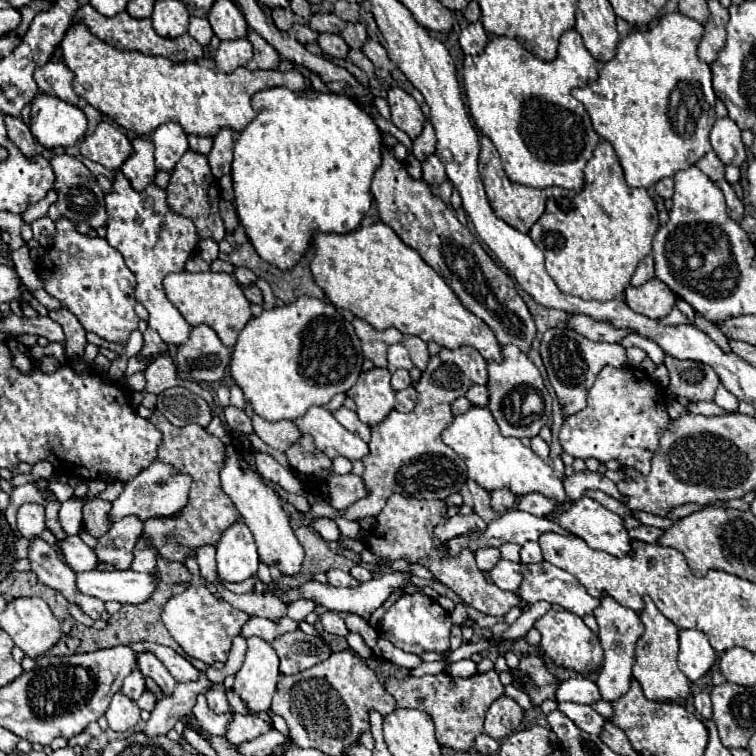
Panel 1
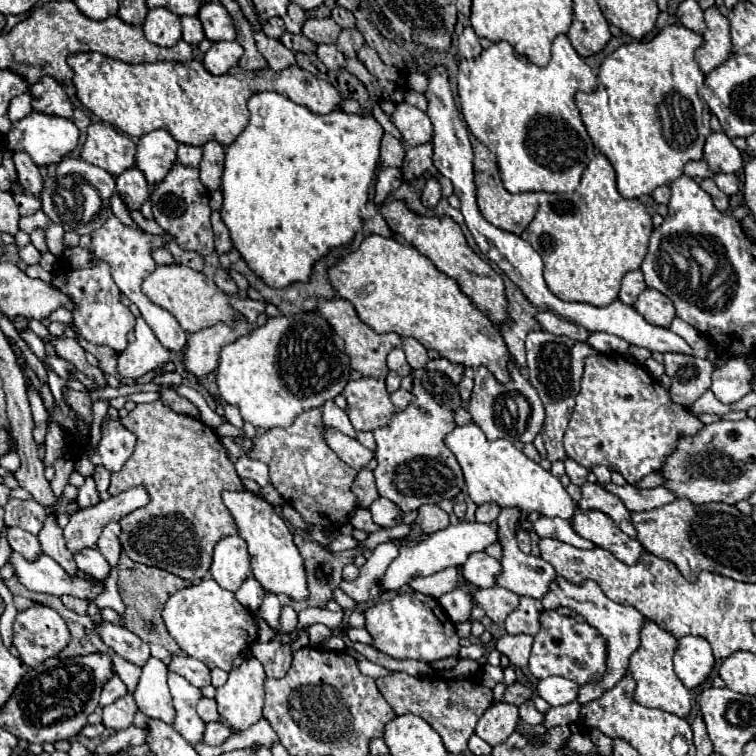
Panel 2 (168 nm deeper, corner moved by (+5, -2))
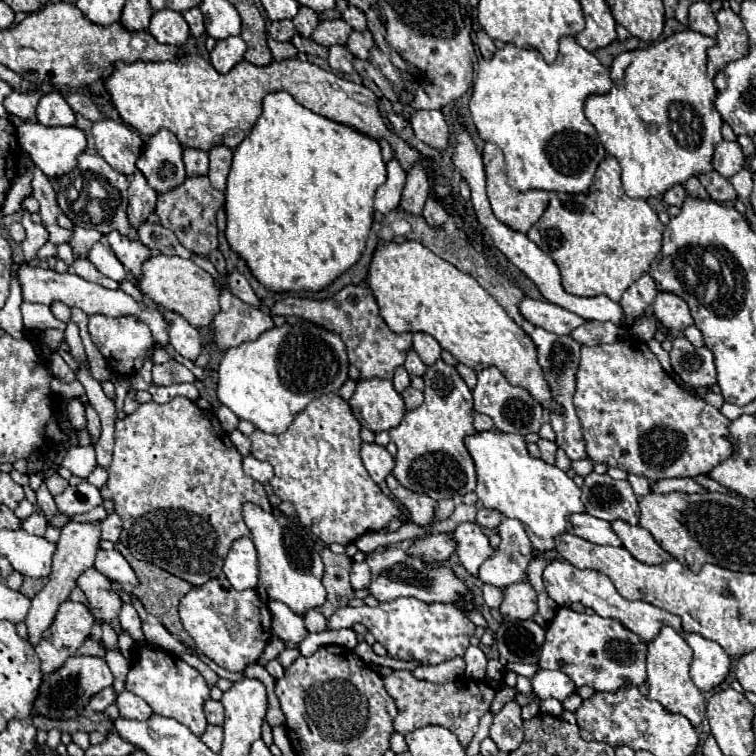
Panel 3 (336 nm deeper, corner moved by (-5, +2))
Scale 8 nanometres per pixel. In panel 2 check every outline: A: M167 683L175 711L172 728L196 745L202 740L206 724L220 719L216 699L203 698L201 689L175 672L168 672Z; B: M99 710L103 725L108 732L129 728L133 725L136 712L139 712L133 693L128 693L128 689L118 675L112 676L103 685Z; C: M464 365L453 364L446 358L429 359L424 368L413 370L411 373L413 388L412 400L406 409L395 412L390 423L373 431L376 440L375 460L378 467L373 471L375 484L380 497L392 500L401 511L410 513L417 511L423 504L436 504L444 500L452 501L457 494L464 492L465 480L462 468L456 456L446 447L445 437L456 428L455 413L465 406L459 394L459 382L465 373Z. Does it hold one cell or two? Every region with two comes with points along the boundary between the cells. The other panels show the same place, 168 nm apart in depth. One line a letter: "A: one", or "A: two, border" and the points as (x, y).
A: two, border (202, 697), (196, 704), (196, 713), (205, 724)
B: two, border (127, 693), (117, 697), (100, 710)
C: one

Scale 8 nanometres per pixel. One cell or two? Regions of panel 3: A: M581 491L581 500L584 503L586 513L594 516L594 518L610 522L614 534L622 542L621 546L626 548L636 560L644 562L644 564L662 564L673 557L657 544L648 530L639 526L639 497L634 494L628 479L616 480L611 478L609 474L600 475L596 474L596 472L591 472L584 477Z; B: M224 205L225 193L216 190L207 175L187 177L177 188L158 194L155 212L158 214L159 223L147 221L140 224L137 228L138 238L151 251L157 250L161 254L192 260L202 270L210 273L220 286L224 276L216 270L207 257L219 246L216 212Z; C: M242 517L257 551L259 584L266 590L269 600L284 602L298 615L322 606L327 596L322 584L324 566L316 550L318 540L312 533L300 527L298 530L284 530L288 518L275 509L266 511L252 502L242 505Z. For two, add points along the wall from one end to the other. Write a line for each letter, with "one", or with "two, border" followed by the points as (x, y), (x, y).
A: two, border (609, 521), (612, 519), (622, 519), (631, 525), (638, 525)
B: two, border (159, 223), (169, 229), (187, 249), (206, 257)
C: one

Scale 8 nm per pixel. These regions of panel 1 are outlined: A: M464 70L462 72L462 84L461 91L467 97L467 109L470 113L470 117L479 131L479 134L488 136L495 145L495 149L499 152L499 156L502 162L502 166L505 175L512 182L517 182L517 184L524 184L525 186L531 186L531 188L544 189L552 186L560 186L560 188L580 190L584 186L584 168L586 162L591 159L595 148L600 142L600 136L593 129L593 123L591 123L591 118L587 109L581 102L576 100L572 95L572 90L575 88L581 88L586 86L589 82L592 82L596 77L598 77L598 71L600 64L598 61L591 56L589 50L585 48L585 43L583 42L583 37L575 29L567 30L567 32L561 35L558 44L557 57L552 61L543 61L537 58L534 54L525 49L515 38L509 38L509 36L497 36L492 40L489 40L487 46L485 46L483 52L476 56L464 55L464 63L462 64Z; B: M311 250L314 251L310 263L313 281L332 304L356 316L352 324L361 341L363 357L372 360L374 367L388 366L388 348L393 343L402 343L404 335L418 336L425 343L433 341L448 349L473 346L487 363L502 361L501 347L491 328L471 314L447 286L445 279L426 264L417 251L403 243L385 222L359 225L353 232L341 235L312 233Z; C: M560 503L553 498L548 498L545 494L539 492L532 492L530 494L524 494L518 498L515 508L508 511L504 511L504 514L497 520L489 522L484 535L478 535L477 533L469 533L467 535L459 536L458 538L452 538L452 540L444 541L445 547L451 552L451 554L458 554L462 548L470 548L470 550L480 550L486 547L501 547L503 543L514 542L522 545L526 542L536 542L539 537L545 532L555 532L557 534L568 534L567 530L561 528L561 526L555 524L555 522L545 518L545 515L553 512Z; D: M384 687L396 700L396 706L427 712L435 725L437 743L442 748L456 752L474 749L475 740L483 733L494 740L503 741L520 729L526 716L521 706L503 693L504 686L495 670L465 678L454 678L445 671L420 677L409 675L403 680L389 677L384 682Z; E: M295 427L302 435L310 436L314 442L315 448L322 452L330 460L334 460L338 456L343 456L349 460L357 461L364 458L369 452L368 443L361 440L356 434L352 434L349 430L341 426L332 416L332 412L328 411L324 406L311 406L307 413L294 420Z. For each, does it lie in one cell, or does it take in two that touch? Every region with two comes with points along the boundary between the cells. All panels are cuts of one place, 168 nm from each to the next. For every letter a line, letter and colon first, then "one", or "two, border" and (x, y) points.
A: one
B: two, border (356, 317), (365, 319), (379, 330), (392, 326), (404, 334)
C: two, border (515, 508), (530, 513), (544, 517)
D: two, border (503, 694), (498, 696), (486, 709), (483, 720), (484, 732)
E: one

